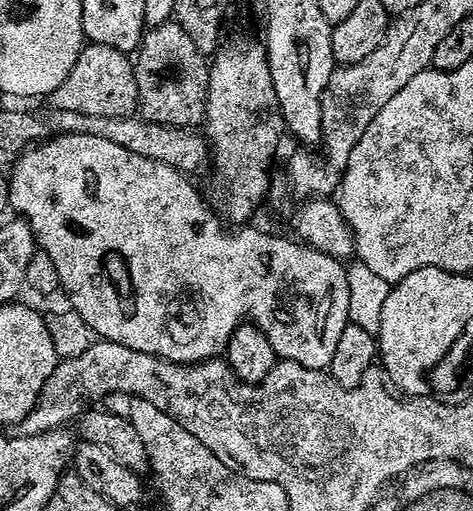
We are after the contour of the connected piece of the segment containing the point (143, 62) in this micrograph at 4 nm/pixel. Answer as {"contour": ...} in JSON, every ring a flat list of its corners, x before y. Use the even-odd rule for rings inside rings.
{"contour":[[175,21,145,30,134,55,136,84,138,85,138,111,149,123,163,127,196,129,203,124,208,108,209,60,182,25]]}

